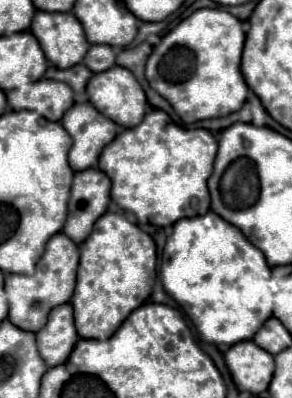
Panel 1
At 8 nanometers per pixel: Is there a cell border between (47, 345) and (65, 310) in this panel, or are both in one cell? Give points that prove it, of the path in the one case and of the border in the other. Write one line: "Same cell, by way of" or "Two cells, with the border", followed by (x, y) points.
Same cell, by way of (64, 336), (69, 324)

